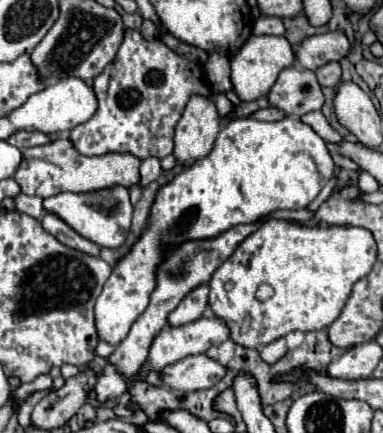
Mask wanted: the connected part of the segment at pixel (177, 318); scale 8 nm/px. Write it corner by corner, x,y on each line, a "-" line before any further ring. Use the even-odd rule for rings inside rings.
199,285
197,289
193,289
167,317
167,323
171,327
179,327
179,325
185,325
185,323
191,323
191,321
197,321
205,307
207,307
207,293
209,293
209,287
207,285

